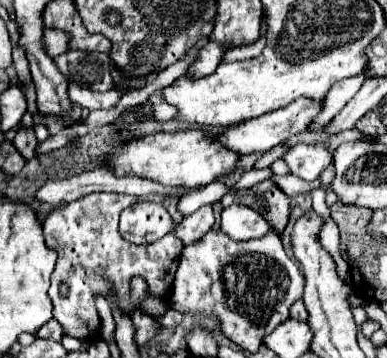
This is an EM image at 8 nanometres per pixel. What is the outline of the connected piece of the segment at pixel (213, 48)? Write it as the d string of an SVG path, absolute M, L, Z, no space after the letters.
M208 42L204 48L198 50L196 60L190 64L190 68L188 68L186 72L192 74L192 78L194 78L194 76L196 76L196 78L202 78L202 76L214 72L216 66L220 64L220 58L222 58L224 50L226 50L226 48L220 48L220 44L210 44L210 42Z

